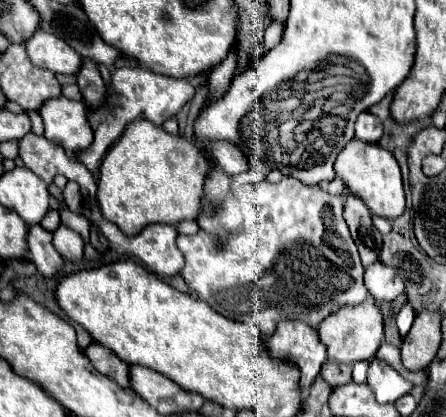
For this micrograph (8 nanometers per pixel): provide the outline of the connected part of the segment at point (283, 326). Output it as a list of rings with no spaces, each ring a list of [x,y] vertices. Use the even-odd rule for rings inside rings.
[[[282,320],[276,326],[276,332],[270,336],[268,348],[270,348],[272,358],[290,356],[298,364],[298,368],[302,372],[300,386],[310,386],[314,382],[314,378],[320,374],[322,364],[326,362],[326,348],[324,348],[322,340],[318,338],[318,330],[312,328],[310,324],[300,324],[300,320]]]

